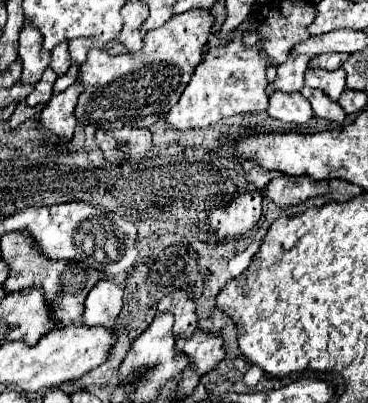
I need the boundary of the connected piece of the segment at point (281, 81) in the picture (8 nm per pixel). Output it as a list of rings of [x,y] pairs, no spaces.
[[[288,55],[288,59],[282,65],[278,65],[278,77],[274,83],[268,85],[266,93],[300,91],[304,87],[304,73],[308,71],[310,59],[314,59],[314,57],[312,55]]]

